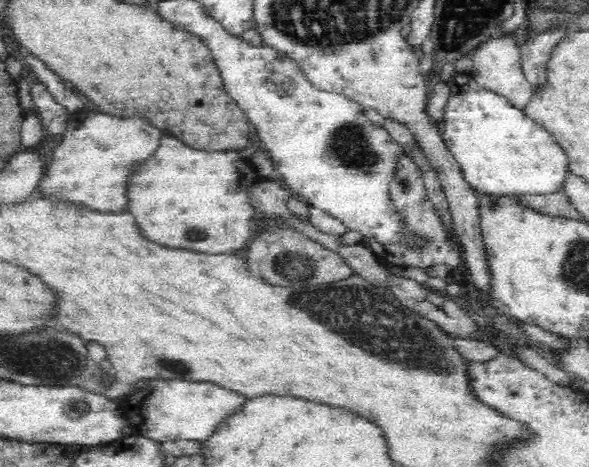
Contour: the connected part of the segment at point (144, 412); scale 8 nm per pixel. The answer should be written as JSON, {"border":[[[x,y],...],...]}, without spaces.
{"border":[[[152,379],[136,389],[134,395],[121,399],[120,407],[133,431],[149,439],[161,443],[177,439],[206,442],[219,424],[237,413],[246,401],[244,395],[216,383]]]}

